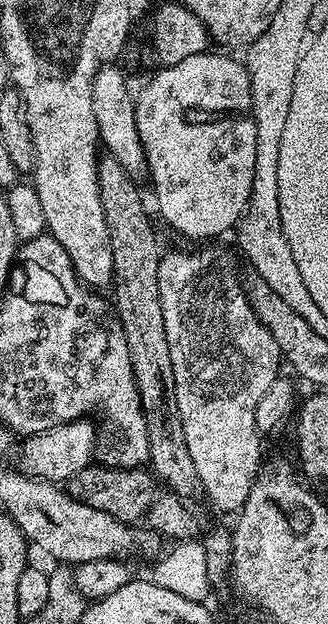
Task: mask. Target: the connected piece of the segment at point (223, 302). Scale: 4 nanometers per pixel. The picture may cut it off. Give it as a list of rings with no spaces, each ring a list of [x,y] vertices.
[[[196,249],[193,253],[165,252],[158,267],[158,287],[174,375],[176,414],[186,435],[190,459],[194,459],[198,479],[202,479],[206,501],[220,513],[239,514],[262,469],[262,437],[256,431],[254,407],[258,407],[262,395],[266,395],[270,383],[274,383],[281,372],[280,348],[274,335],[270,335],[256,318],[253,302],[244,298],[236,282],[236,269],[226,254],[215,253],[212,249]]]

